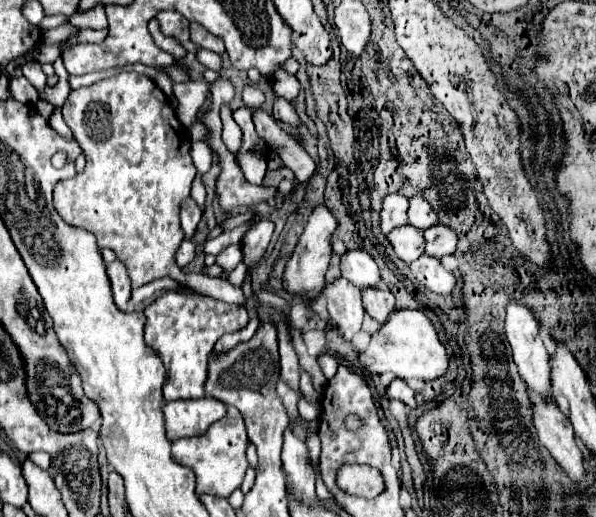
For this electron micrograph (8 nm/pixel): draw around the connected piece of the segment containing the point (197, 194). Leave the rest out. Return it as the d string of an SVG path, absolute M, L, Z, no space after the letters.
M198 172L194 182L192 182L192 198L198 202L198 206L204 210L204 198L206 198L206 190L204 190L204 184L202 184L202 174Z

